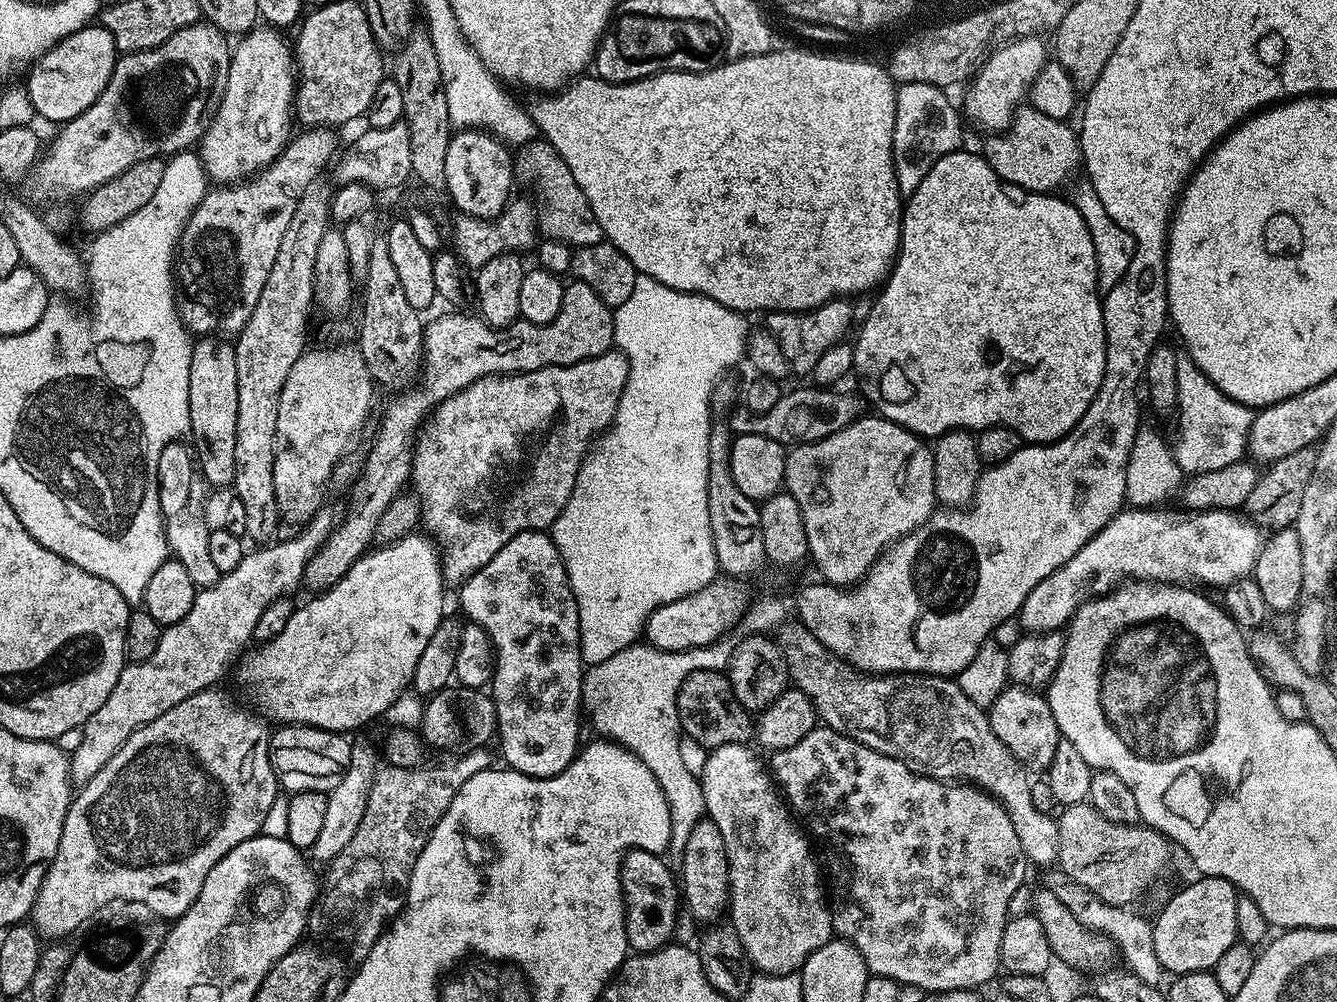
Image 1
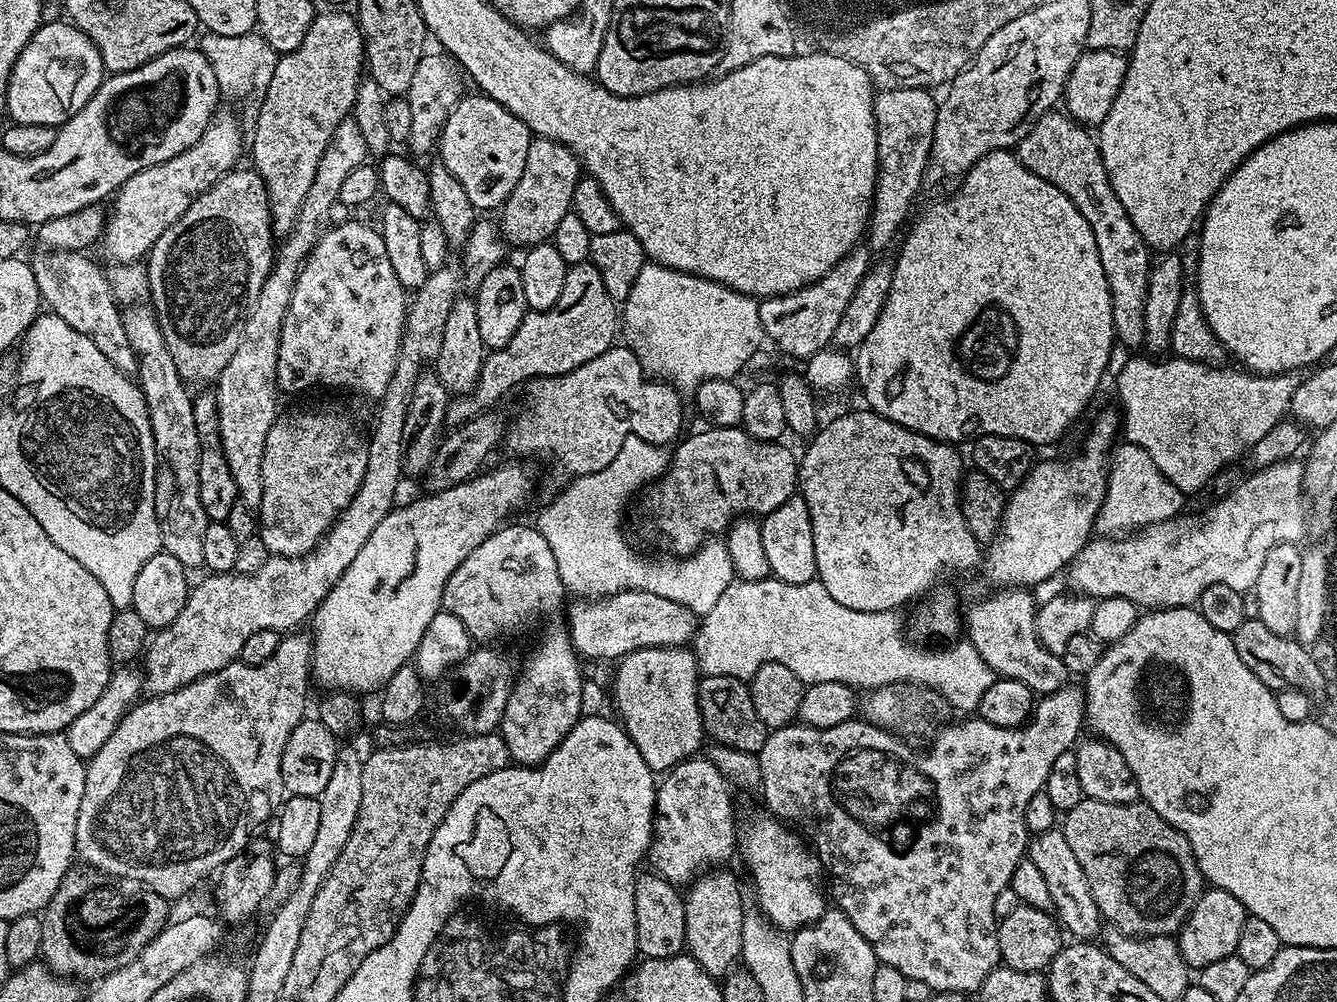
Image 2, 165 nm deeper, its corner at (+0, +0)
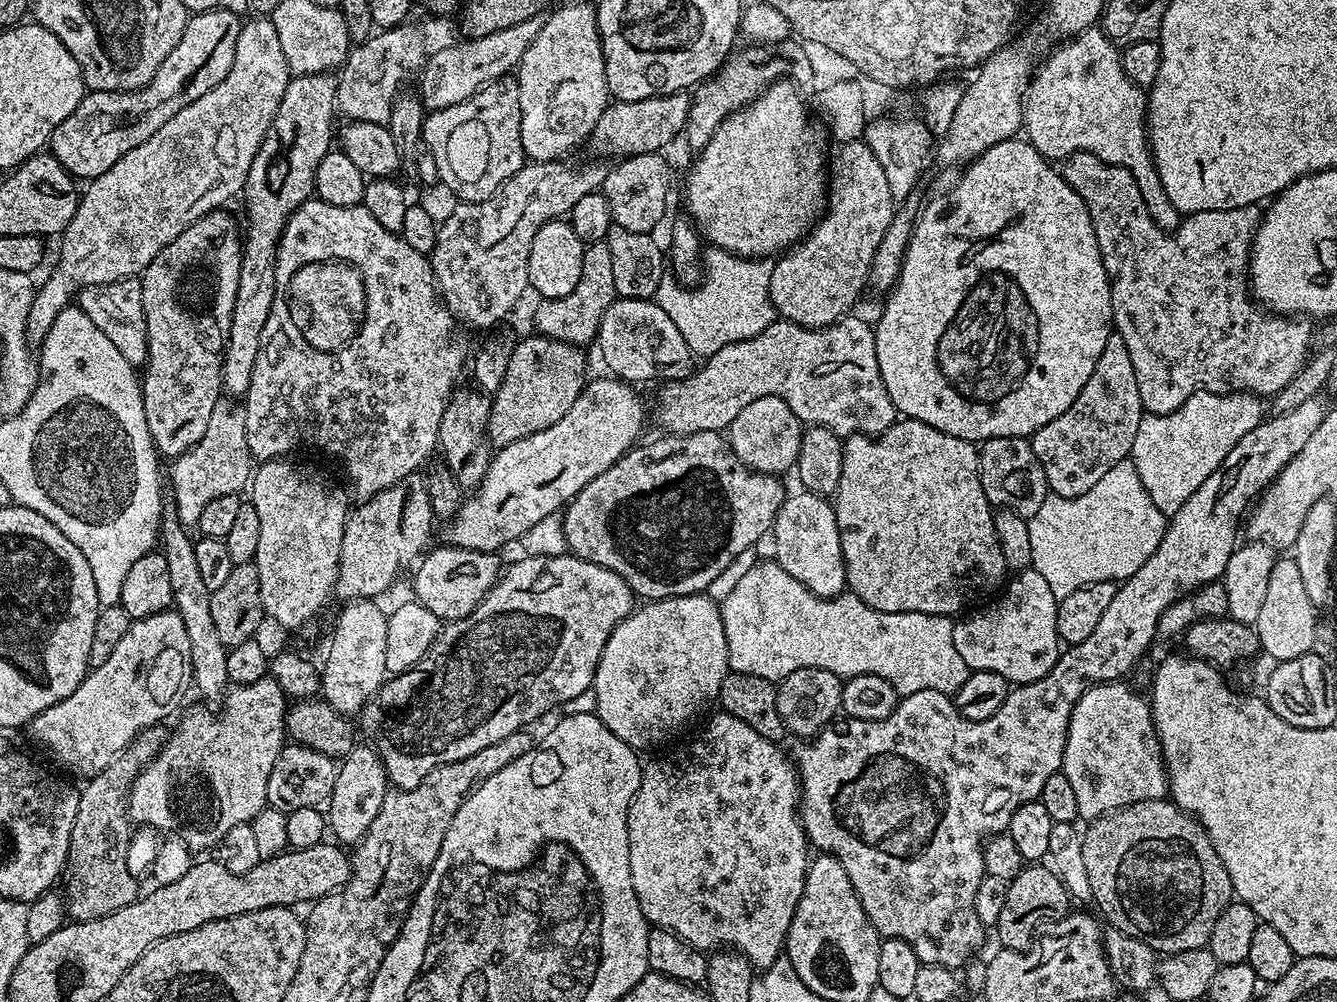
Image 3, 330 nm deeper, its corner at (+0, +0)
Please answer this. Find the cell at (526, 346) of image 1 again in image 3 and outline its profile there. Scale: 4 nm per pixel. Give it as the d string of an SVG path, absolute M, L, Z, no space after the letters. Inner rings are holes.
M599 240L585 247L582 254L582 278L578 278L578 286L557 300L539 301L532 320L536 323L535 331L552 340L561 340L567 344L585 346L600 335L602 314L610 310L610 306L618 299L614 290L614 269L610 259L610 246Z

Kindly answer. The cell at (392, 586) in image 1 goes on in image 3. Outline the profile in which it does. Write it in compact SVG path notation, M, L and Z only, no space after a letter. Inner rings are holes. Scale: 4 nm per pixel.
M619 378L607 379L589 379L574 406L570 406L570 410L566 410L566 414L562 414L554 426L538 430L538 434L530 434L530 438L510 442L493 455L479 488L469 495L472 496L469 500L467 497L461 503L447 525L449 545L469 548L472 552L490 553L507 544L515 545L526 534L526 530L530 530L530 526L542 522L542 518L557 515L590 481L610 470L614 462L618 462L634 447L641 439L640 431L644 428L644 400L632 389L635 387L631 383Z

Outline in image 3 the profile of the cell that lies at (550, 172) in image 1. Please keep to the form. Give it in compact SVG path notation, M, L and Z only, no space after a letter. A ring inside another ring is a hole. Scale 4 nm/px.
M647 152L641 156L621 159L609 167L602 191L612 211L615 227L649 234L657 231L655 228L659 226L660 219L663 218L664 211L668 208L668 191L672 188L672 172L662 157L660 152Z

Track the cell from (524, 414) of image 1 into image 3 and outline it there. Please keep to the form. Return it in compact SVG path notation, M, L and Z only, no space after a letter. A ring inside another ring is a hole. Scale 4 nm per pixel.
M849 314L843 320L826 326L825 328L803 328L794 322L783 318L773 320L770 326L766 326L766 330L762 330L762 334L754 334L754 338L746 338L734 342L730 346L722 346L722 350L718 350L712 356L707 357L703 361L704 369L700 373L690 374L684 380L669 380L666 386L660 392L660 401L656 404L656 420L664 428L669 428L676 435L676 438L683 438L694 434L695 432L718 432L723 433L734 422L734 418L738 418L738 414L742 414L742 410L746 410L746 406L750 406L750 402L758 402L758 398L766 398L767 396L777 396L782 398L782 402L786 402L786 406L790 406L790 410L794 410L794 414L800 419L801 425L819 426L830 430L841 438L847 438L854 435L862 436L879 436L885 432L891 424L896 423L898 413L894 402L890 402L890 394L886 394L886 384L882 382L882 376L878 370L878 354L876 353L876 334L871 323L867 324L864 320L859 320L856 314Z

